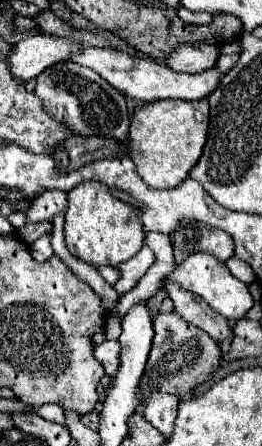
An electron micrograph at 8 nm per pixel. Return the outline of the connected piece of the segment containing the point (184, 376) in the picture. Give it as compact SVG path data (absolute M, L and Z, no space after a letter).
M176 311L170 313L158 313L158 317L154 319L154 341L152 341L152 351L146 363L146 371L144 377L140 379L140 399L144 403L144 399L148 397L150 391L162 391L162 393L172 393L182 397L188 391L194 391L200 383L208 381L212 377L212 373L218 369L218 361L220 361L220 347L216 341L212 341L212 337L208 337L208 333L204 333L202 329L198 329L196 325L186 323L184 319L180 319L180 315Z

